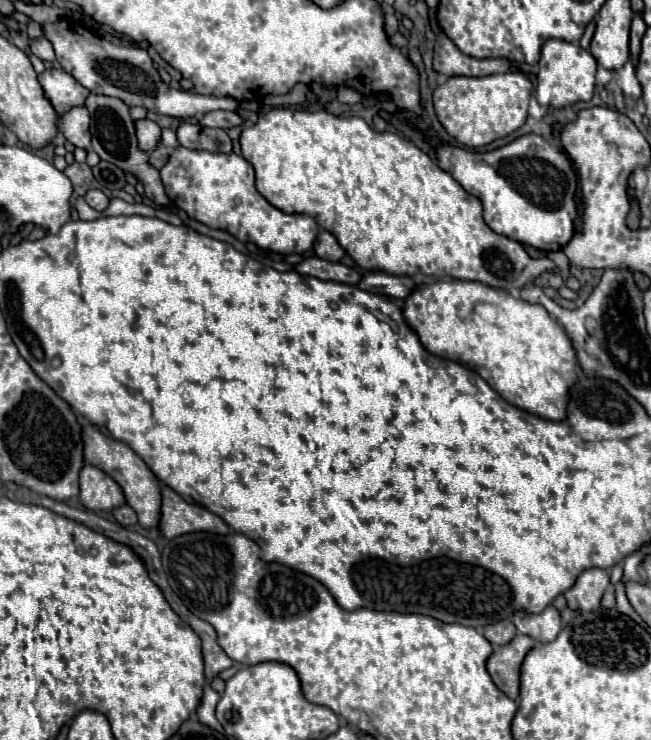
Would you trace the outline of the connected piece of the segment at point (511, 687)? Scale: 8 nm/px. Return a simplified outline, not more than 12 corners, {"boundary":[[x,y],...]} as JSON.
{"boundary":[[518,633],[496,647],[486,667],[494,685],[514,701],[520,665],[534,639]]}

